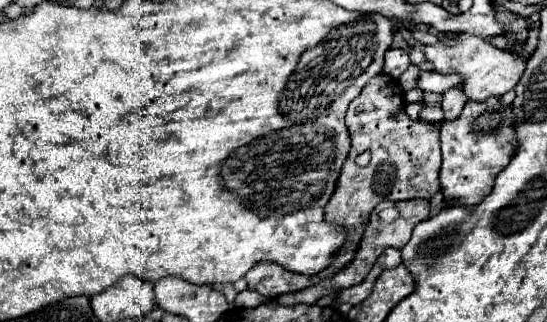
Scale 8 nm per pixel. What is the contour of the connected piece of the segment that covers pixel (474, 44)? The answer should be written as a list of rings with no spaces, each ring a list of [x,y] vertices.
[[[471,36],[455,46],[425,46],[425,56],[435,64],[435,72],[439,74],[463,74],[465,84],[461,88],[469,100],[477,102],[483,102],[489,96],[503,96],[513,90],[527,68],[527,58],[521,54],[499,50],[489,40]]]

